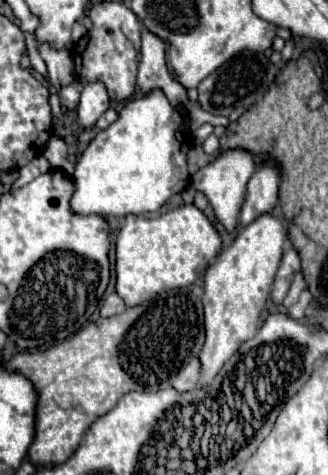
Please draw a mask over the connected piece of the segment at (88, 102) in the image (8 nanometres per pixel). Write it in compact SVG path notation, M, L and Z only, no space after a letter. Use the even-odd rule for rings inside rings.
M102 82L86 84L78 104L76 128L92 128L96 120L110 108L110 98Z

